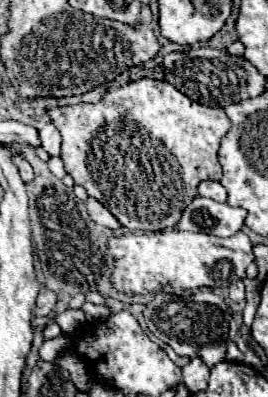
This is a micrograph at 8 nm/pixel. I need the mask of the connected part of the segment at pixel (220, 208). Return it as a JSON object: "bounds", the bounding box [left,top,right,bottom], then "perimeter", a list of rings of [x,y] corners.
{"bounds":[175,196,247,238],"perimeter":[[[195,196],[193,202],[183,210],[175,228],[183,232],[205,232],[227,238],[241,230],[245,216],[247,212],[243,212],[243,208],[233,208],[229,204]]]}

